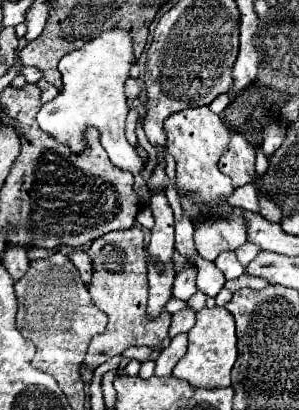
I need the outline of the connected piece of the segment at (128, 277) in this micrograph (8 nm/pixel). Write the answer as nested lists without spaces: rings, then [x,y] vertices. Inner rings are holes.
[[[139,228],[129,230],[117,230],[109,232],[101,238],[97,238],[91,248],[87,250],[91,262],[93,262],[93,282],[89,286],[89,294],[95,302],[95,306],[107,314],[109,324],[107,330],[99,336],[95,336],[89,344],[89,352],[85,356],[85,366],[95,370],[105,360],[119,356],[131,346],[157,346],[167,336],[171,314],[163,312],[159,318],[151,320],[145,314],[147,306],[147,254],[143,244],[143,232]]]

